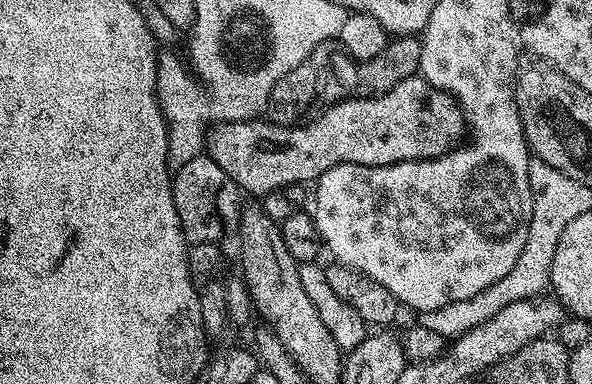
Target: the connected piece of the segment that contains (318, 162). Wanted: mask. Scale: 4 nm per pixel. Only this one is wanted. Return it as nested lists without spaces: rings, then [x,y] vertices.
[[[415,76],[400,80],[396,88],[388,88],[388,92],[375,98],[345,97],[305,124],[279,126],[269,120],[243,120],[211,125],[204,150],[212,160],[216,160],[216,164],[220,164],[220,168],[224,168],[224,172],[228,172],[239,191],[261,196],[279,190],[281,186],[313,183],[321,174],[328,172],[328,168],[336,168],[336,164],[345,162],[361,166],[391,166],[397,162],[439,158],[455,149],[467,134],[466,116],[458,107],[458,101],[448,92],[428,84],[426,78]]]

